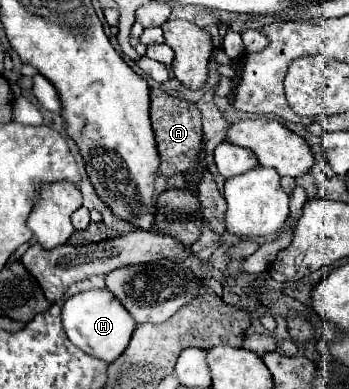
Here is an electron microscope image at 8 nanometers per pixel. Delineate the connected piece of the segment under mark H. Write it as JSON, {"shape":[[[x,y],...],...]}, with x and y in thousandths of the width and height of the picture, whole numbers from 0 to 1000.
{"shape":[[[266,743],[215,753],[181,779],[175,799],[181,846],[209,887],[221,887],[232,902],[244,902],[261,918],[284,918],[307,933],[324,933],[370,887],[370,871],[393,841],[393,825],[358,799],[347,774],[307,743]]]}

